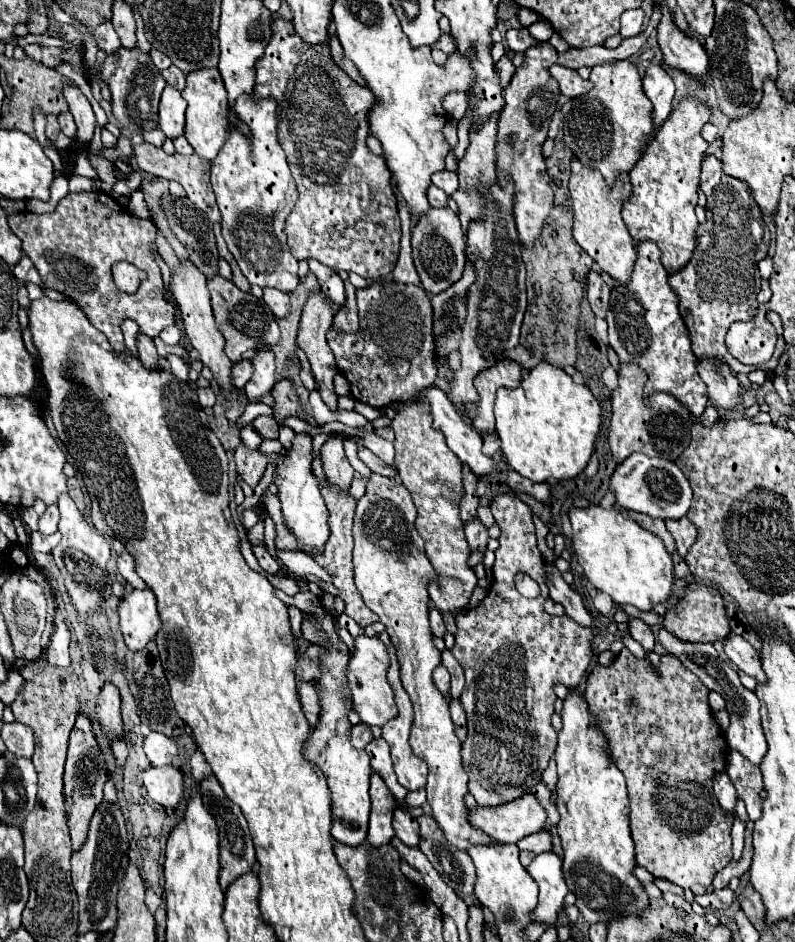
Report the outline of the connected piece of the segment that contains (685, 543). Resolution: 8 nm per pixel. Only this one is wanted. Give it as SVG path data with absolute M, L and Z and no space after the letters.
M682 517L678 521L666 521L666 527L668 527L668 531L672 533L672 537L676 541L678 555L686 557L686 553L690 551L690 547L696 541L696 529L694 529L694 525L688 521L688 517Z

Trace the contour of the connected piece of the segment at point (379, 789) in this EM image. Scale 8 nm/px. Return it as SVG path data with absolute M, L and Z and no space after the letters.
M372 773L370 779L370 799L372 799L372 813L370 813L368 843L380 847L390 843L390 839L394 837L392 821L394 821L396 801L378 773Z

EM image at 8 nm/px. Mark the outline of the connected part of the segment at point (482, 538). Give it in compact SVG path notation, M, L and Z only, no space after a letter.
M472 517L468 523L466 523L466 529L464 529L464 533L466 533L466 541L470 543L470 547L472 547L472 551L474 549L486 549L486 541L488 541L488 529L486 529L486 525L482 525L482 521L478 519L478 517Z

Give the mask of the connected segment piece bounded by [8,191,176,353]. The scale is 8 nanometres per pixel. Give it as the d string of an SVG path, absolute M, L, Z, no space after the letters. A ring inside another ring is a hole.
M104 191L68 193L58 203L54 213L36 215L30 211L22 211L22 213L10 215L8 223L10 223L10 229L16 233L16 237L22 241L22 251L32 259L34 267L38 269L42 283L46 287L56 289L56 291L64 293L66 297L70 297L86 313L86 317L96 325L96 329L100 329L108 337L110 345L118 353L126 351L124 335L120 329L124 319L134 319L140 325L140 331L148 337L156 337L164 327L176 323L176 309L166 299L162 273L160 273L160 267L154 259L154 255L156 255L156 225L150 219L134 217L132 213L128 213L124 207L120 207L119 203ZM118 261L128 261L132 265L136 265L138 269L146 271L148 279L142 281L136 295L126 295L114 285L110 267Z

